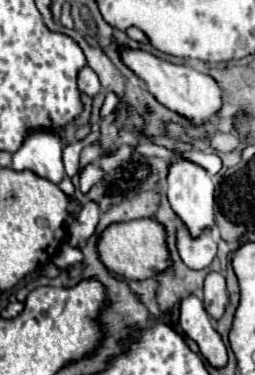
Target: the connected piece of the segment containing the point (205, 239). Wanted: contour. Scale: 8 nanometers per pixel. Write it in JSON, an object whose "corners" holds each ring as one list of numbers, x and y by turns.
{"corners":[[182,222,176,228,176,248,182,262,192,270,208,268,218,252,218,244,214,240,212,230,202,230,200,236,192,238,190,230]]}

